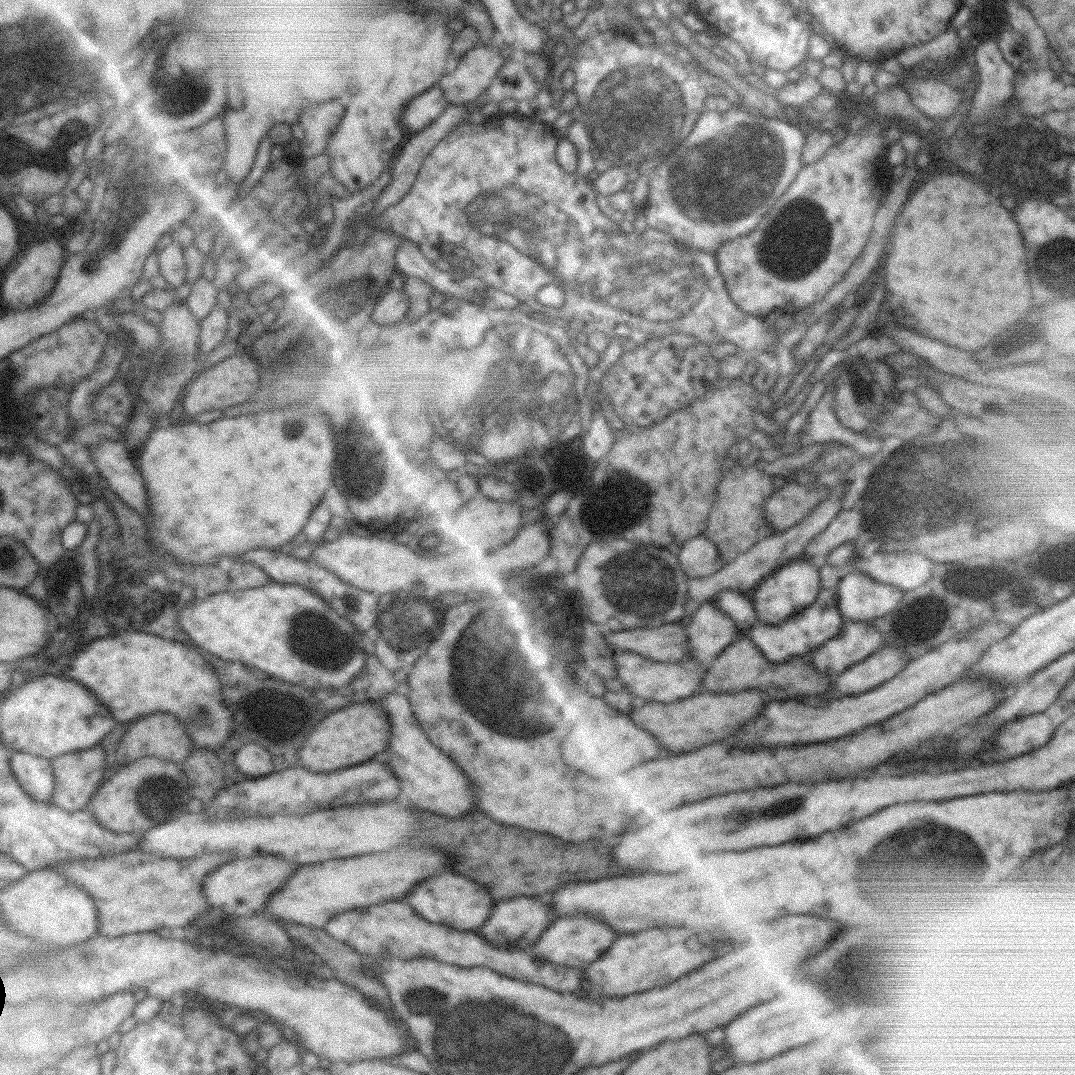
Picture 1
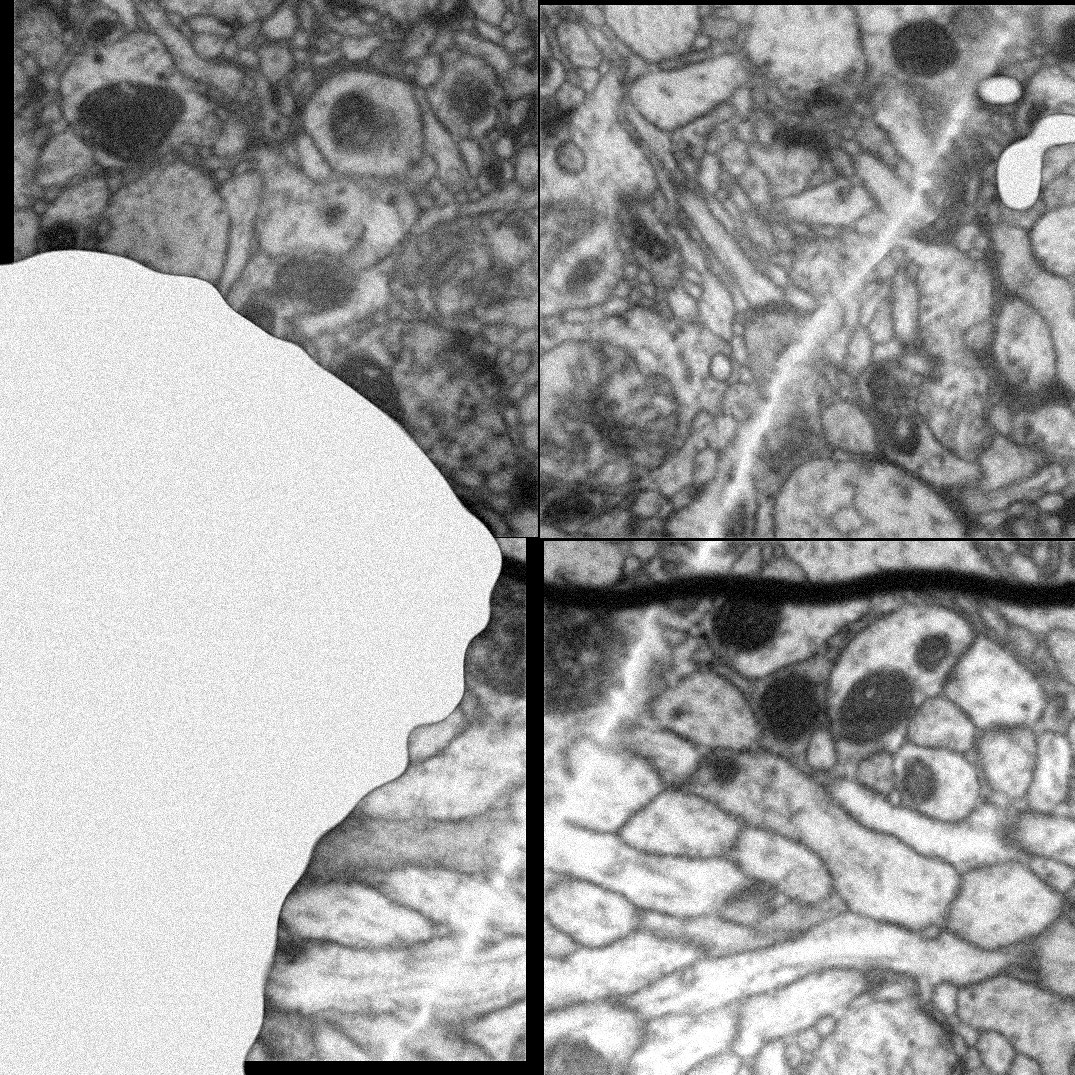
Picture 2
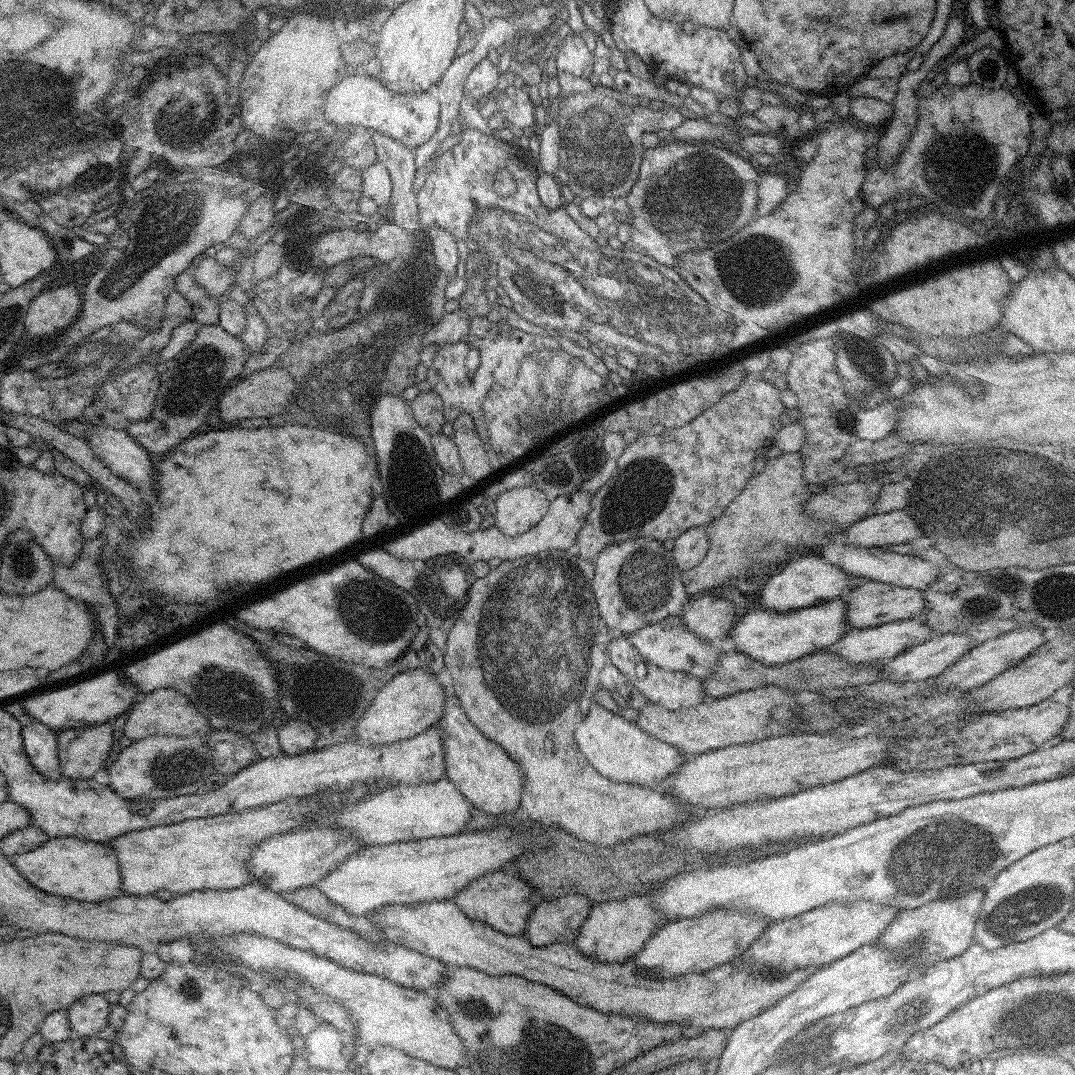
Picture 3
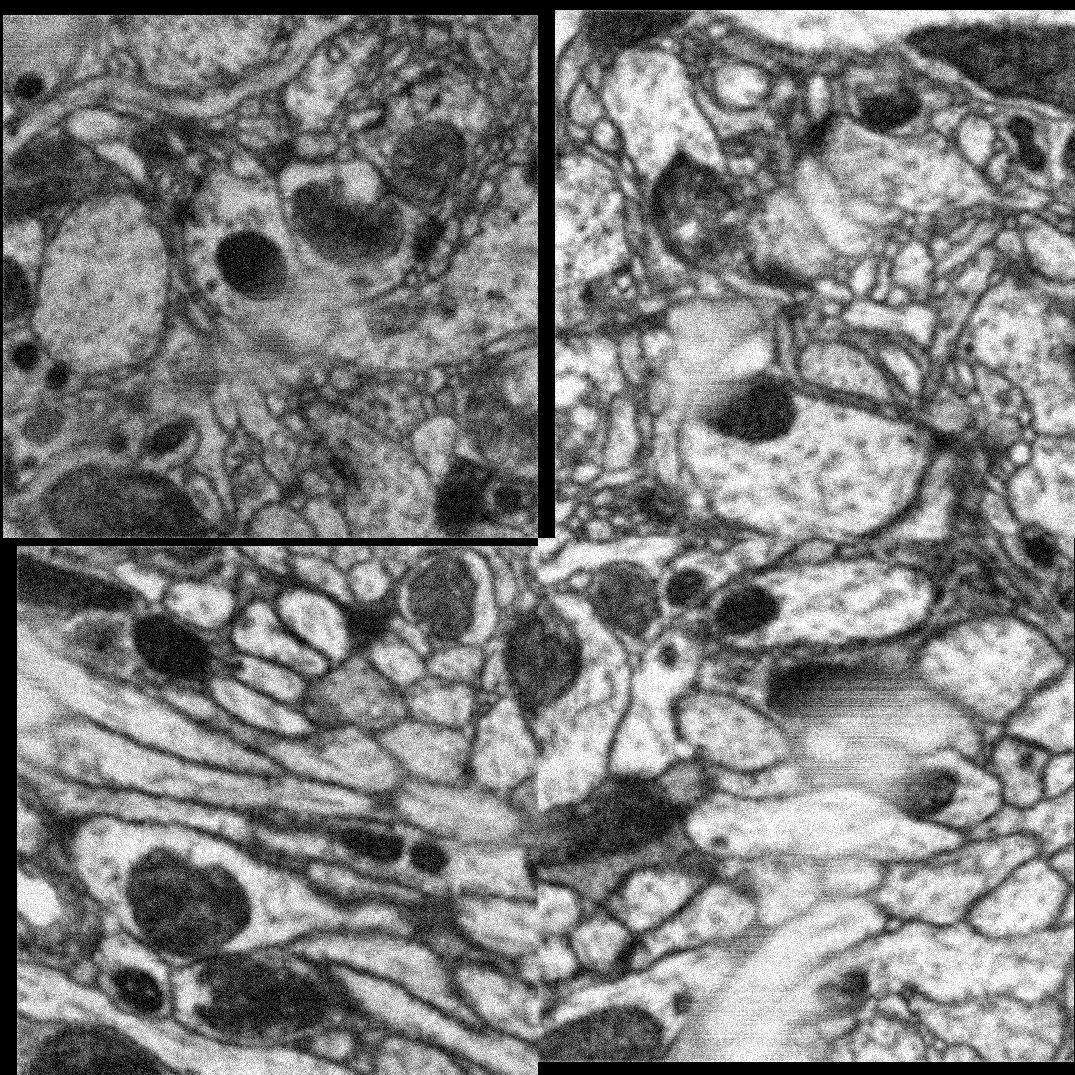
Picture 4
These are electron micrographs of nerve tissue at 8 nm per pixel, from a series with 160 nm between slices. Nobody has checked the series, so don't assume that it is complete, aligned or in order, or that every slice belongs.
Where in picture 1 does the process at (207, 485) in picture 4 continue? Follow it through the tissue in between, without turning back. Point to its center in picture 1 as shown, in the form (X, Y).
(745, 574)

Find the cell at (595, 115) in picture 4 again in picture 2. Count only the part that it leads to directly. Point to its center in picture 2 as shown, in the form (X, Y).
(572, 40)

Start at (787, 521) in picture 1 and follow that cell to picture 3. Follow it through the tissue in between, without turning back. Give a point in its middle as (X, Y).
(844, 504)

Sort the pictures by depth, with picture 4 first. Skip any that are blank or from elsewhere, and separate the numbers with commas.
4, 1, 3, 2

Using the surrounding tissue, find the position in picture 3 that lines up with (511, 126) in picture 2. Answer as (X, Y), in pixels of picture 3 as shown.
(559, 171)

